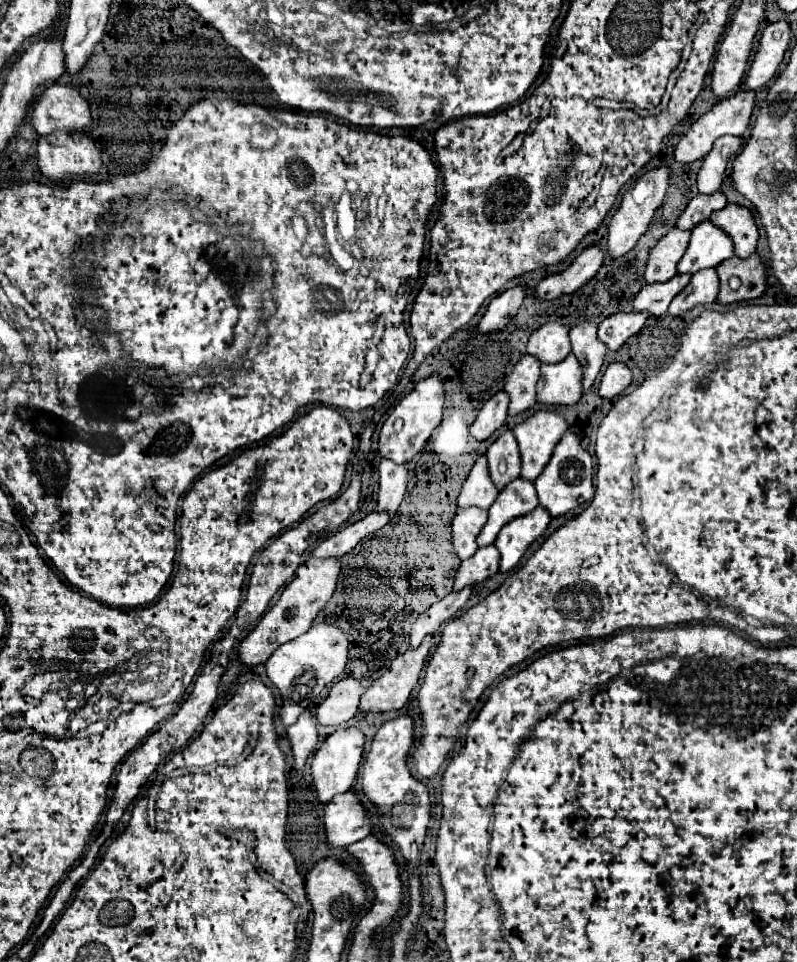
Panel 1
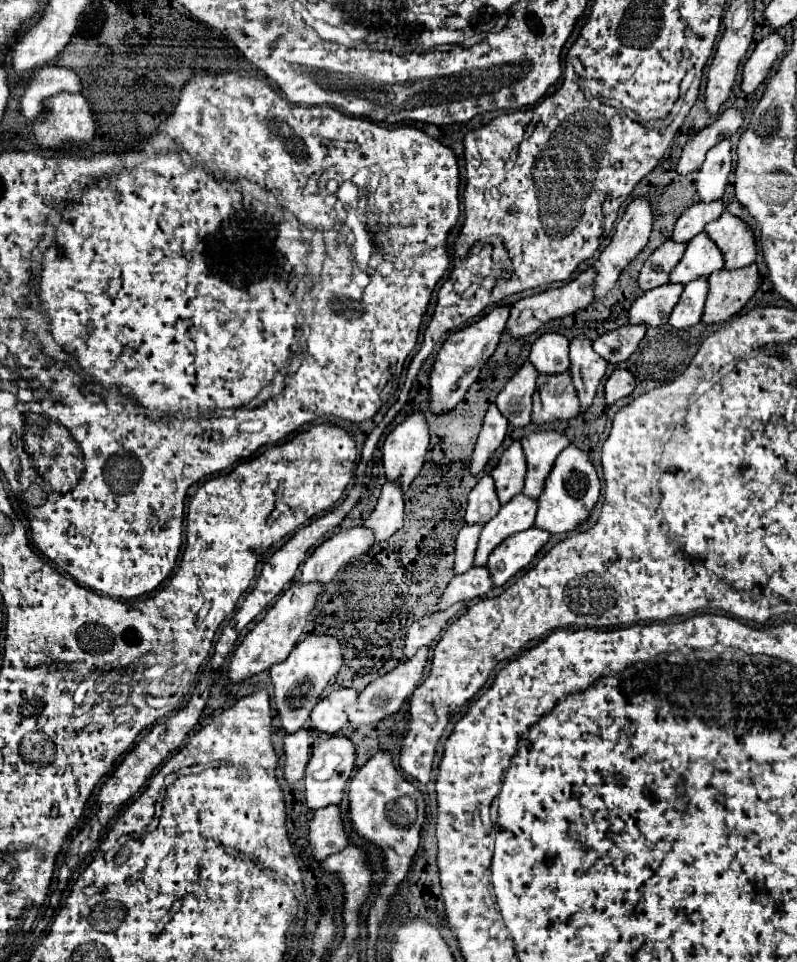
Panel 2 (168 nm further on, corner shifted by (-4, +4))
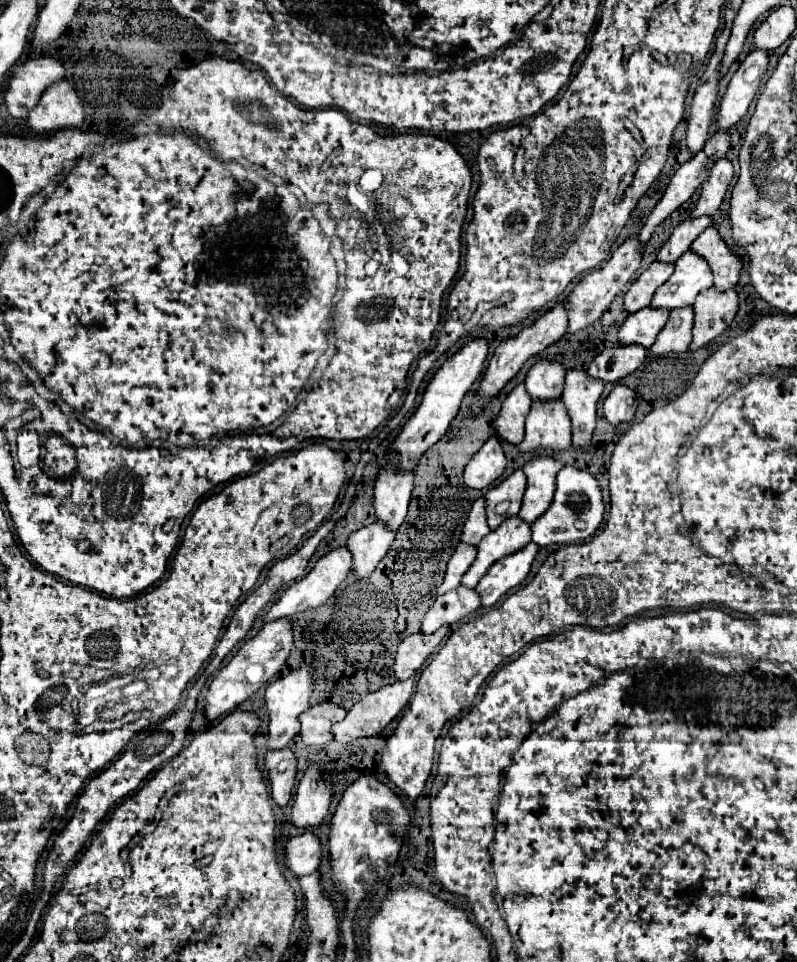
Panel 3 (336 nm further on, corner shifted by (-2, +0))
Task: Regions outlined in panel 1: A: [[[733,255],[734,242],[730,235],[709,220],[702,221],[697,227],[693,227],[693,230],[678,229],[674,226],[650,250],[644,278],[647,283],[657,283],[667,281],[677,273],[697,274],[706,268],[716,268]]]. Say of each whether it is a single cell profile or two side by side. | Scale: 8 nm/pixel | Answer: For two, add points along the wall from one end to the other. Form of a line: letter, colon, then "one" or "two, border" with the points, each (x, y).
A: two, border (691, 230), (688, 244), (677, 262), (678, 272)

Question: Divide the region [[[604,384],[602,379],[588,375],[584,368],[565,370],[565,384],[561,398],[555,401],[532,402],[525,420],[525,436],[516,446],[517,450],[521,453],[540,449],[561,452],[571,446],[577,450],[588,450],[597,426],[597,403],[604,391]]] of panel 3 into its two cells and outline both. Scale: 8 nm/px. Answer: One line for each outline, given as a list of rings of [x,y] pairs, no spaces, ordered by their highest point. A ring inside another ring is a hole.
[[[584,368],[565,370],[561,399],[571,422],[571,446],[588,450],[597,426],[597,403],[604,391],[602,379],[588,375]]]
[[[564,400],[532,402],[525,420],[524,439],[516,447],[521,453],[540,449],[561,452],[570,448],[571,422]]]

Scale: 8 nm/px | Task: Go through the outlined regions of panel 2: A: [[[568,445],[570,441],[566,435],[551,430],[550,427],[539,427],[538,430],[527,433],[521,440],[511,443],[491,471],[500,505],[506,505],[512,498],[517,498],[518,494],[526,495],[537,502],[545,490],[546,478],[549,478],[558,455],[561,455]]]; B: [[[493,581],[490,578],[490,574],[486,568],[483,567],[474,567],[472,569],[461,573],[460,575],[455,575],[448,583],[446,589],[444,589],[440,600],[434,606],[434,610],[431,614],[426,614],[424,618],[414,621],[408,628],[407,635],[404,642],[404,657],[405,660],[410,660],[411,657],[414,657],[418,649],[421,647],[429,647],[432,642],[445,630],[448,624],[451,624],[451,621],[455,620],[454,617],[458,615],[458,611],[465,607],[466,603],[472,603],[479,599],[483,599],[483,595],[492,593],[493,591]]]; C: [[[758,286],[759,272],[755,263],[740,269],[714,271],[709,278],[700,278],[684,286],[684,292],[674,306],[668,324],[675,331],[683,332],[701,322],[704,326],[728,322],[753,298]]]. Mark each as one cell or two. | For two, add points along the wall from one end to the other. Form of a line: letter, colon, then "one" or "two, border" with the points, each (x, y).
A: two, border (521, 440), (520, 446), (526, 461), (526, 471), (522, 487), (523, 493)
B: two, border (465, 603), (459, 601), (443, 610), (433, 610)
C: two, border (707, 278), (705, 300), (701, 321)

